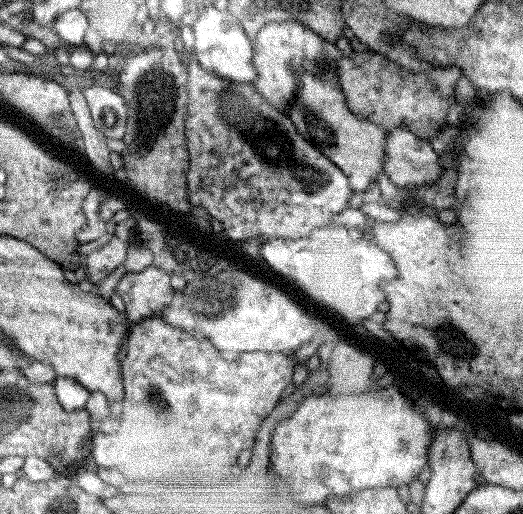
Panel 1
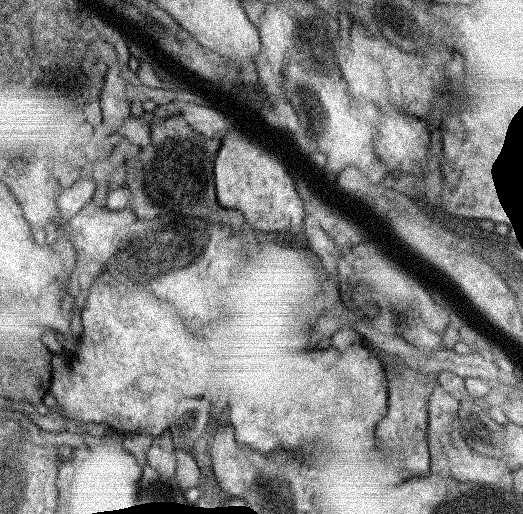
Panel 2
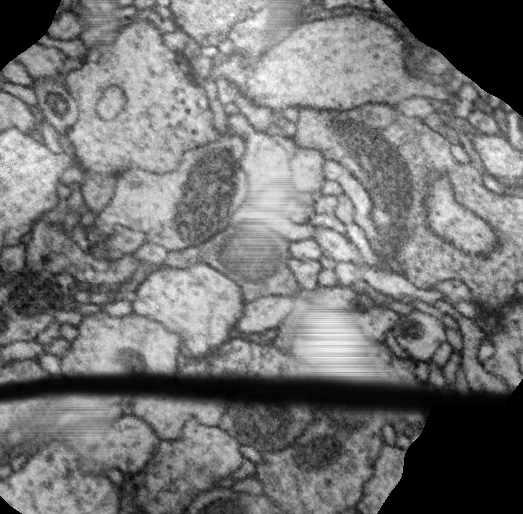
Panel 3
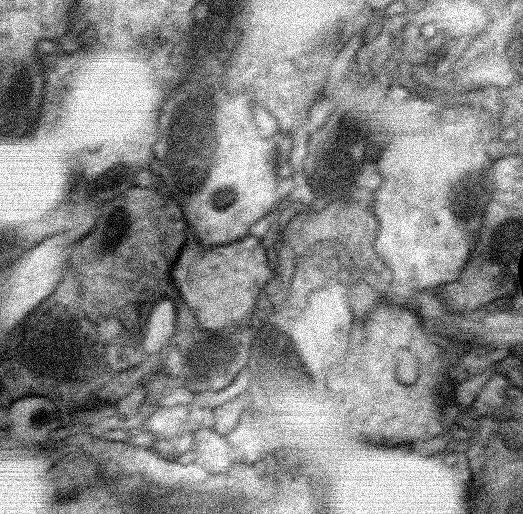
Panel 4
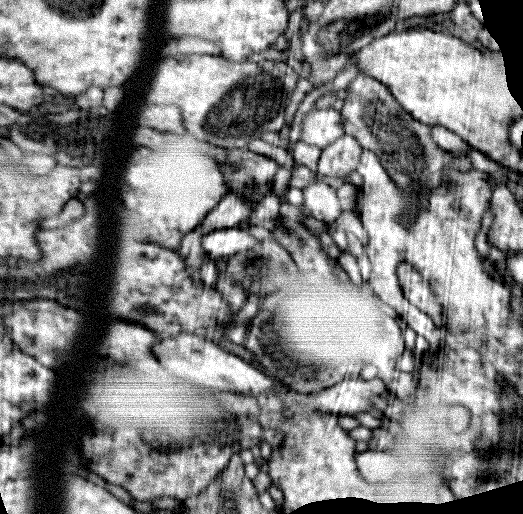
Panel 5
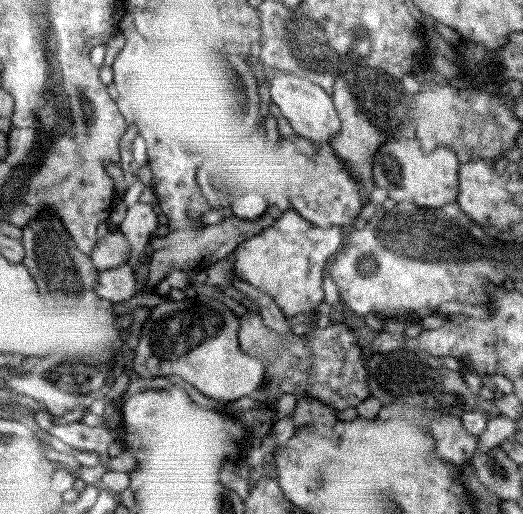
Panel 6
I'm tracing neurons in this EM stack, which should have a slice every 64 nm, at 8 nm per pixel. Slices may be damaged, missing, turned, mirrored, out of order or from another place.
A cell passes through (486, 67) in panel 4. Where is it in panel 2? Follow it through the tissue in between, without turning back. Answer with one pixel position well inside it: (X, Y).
(442, 411)

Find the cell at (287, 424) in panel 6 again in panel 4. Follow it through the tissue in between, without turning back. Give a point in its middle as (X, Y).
(370, 256)

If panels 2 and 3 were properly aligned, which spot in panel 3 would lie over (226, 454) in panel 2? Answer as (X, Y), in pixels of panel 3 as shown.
(7, 110)

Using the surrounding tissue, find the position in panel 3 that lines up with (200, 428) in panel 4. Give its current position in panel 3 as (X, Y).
(304, 204)

